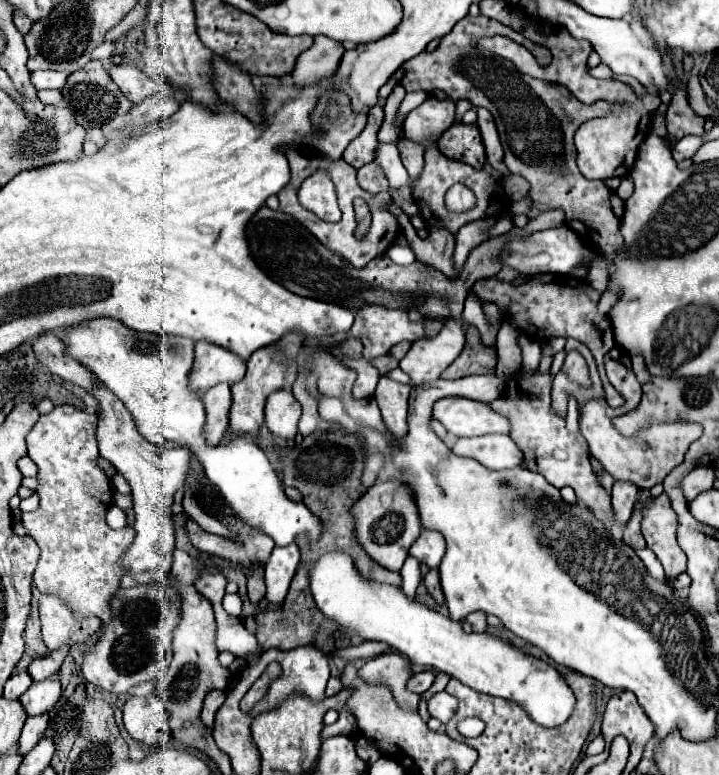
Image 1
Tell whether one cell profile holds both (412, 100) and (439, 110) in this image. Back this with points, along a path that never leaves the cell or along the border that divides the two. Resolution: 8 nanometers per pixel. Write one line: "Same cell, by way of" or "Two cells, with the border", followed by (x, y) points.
Two cells, with the border (401, 129), (407, 115), (431, 96)

